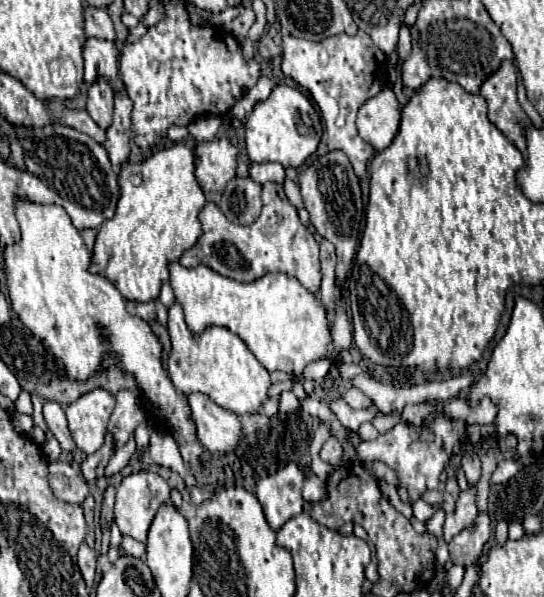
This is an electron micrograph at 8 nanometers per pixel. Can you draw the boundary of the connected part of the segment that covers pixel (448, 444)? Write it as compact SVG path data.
M436 415L434 423L432 423L432 431L436 433L436 439L432 443L422 443L422 441L418 441L418 437L410 425L396 425L388 435L380 435L376 441L360 441L358 447L354 447L354 451L361 461L378 460L390 465L398 473L402 487L408 489L410 499L416 501L416 499L420 499L420 495L424 491L438 487L438 483L440 483L438 477L448 463L454 443L464 437L464 423L446 421L442 415Z

